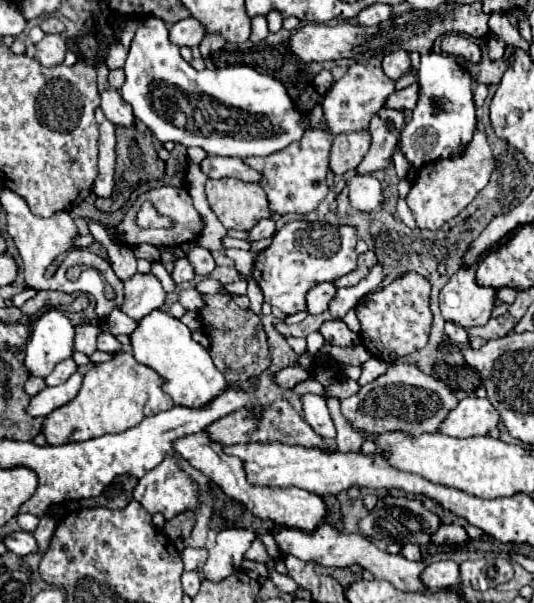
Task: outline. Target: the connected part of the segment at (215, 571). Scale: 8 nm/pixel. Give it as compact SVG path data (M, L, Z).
M226 528L216 536L216 544L208 550L204 574L208 580L218 582L240 568L244 552L256 538L256 532L244 528Z

